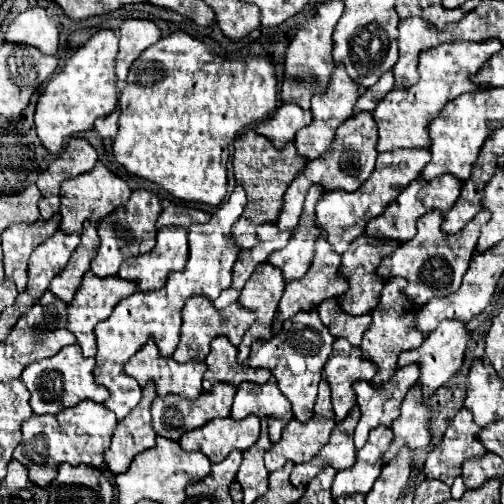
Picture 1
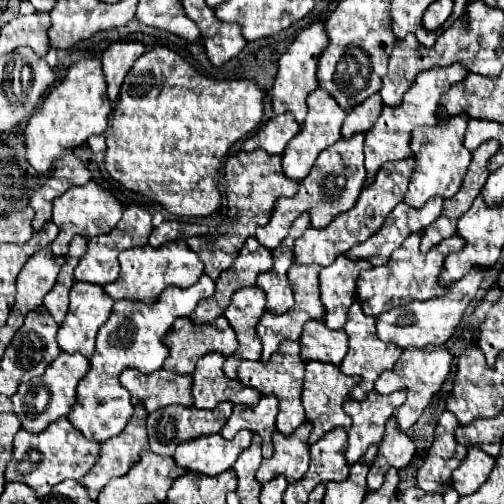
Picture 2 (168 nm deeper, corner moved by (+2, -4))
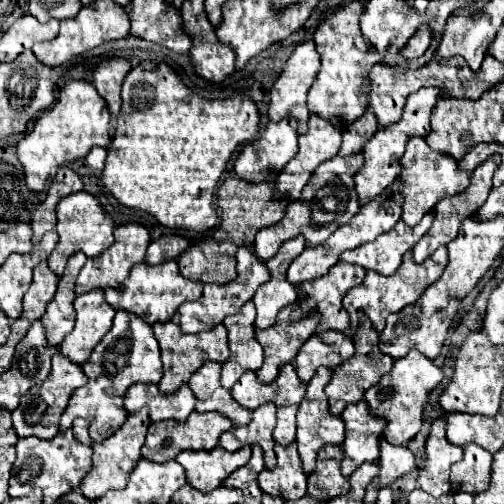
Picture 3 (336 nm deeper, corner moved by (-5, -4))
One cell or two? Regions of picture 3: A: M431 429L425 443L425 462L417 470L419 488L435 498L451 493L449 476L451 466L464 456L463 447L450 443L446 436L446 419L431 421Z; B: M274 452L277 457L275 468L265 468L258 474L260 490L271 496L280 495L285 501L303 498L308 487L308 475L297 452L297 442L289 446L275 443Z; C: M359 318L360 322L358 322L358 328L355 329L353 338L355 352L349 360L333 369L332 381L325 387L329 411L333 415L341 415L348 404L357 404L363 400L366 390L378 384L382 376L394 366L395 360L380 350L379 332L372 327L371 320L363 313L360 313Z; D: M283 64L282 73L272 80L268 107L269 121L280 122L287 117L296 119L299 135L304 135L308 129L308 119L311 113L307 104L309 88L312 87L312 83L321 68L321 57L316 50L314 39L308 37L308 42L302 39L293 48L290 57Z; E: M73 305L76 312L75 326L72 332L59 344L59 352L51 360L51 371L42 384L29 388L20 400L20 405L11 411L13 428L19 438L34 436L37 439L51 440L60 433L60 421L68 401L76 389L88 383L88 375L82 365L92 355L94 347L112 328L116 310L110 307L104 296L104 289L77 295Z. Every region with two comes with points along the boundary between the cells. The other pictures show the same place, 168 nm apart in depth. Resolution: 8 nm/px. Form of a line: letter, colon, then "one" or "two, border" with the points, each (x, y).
A: one
B: one
C: one
D: one
E: two, border (59, 352), (66, 358), (81, 365)

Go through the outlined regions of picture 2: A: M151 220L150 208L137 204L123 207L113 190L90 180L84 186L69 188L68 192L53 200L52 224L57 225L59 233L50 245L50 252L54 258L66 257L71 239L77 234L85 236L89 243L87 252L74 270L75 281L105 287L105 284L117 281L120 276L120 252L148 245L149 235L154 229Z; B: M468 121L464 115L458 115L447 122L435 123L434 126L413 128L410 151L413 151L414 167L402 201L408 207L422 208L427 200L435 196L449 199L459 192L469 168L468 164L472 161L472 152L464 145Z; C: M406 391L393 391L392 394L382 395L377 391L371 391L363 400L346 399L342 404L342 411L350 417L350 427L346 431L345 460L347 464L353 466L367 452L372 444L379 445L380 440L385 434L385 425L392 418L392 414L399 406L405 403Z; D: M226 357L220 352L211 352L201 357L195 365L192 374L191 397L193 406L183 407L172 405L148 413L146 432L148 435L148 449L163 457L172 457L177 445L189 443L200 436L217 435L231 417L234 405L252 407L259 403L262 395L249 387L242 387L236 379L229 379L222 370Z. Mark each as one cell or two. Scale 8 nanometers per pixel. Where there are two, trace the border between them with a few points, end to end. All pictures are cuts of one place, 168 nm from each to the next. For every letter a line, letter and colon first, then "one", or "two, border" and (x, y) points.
A: two, border (124, 207), (118, 222), (109, 233), (93, 236), (89, 239)
B: one
C: one
D: two, border (233, 405), (229, 401), (222, 401), (213, 409), (193, 406)

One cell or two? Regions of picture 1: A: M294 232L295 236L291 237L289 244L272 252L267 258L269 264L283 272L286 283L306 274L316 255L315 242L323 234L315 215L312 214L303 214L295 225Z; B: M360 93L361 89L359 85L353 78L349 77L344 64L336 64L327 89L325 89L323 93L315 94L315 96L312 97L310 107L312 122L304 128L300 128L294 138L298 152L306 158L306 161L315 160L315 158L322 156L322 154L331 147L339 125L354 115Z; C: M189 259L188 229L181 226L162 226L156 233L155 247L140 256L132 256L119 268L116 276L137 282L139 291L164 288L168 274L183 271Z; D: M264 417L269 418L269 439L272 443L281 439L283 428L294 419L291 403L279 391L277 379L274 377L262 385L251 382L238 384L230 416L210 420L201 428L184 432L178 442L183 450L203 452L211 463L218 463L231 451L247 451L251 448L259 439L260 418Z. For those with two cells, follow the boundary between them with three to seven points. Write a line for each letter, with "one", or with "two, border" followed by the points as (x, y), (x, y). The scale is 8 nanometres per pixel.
A: one
B: one
C: one
D: two, border (230, 414), (236, 419), (249, 414), (253, 414), (259, 419)

